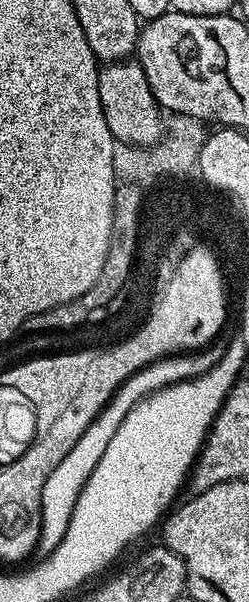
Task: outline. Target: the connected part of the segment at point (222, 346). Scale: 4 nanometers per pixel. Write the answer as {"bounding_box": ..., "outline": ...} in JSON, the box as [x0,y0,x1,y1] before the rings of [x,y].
{"bounding_box":[33,339,226,561],"outline":[[[220,339],[199,351],[170,355],[168,358],[152,361],[136,373],[132,373],[132,377],[128,377],[124,385],[114,390],[114,396],[106,402],[104,409],[92,421],[92,425],[84,429],[80,441],[72,445],[72,450],[65,455],[64,461],[60,461],[60,465],[52,469],[48,481],[44,481],[44,489],[40,493],[40,537],[36,541],[33,553],[35,560],[41,561],[51,557],[56,550],[56,545],[64,541],[64,533],[68,533],[68,521],[72,520],[73,509],[80,498],[81,490],[84,489],[88,477],[92,476],[92,471],[104,454],[104,449],[111,444],[112,437],[123,424],[129,411],[142,399],[148,398],[156,391],[174,386],[178,382],[192,382],[194,378],[202,377],[214,369],[226,352],[226,344],[225,340]]]}

